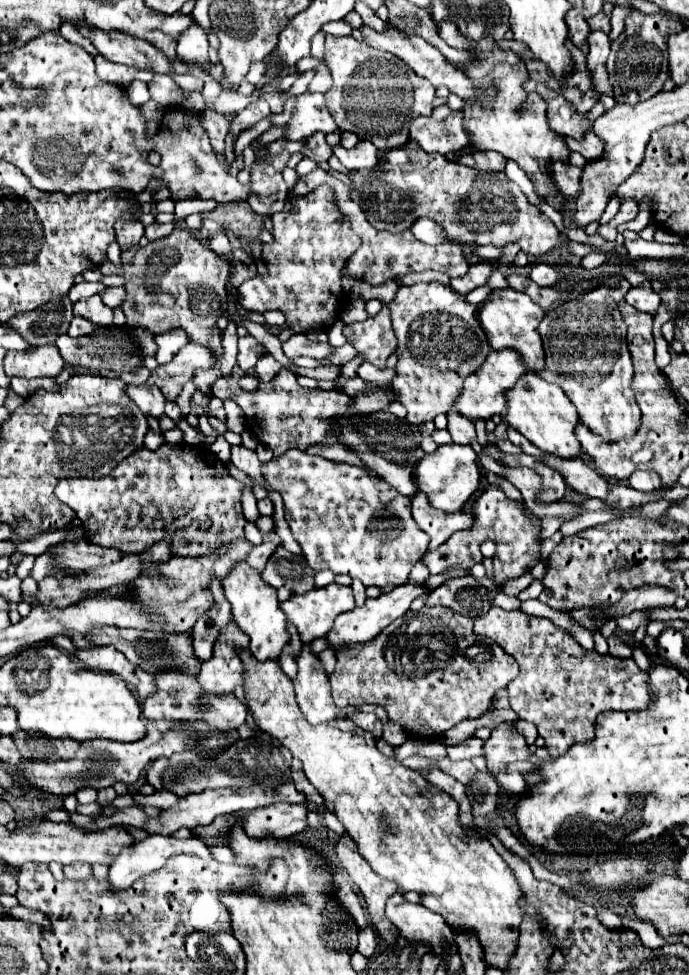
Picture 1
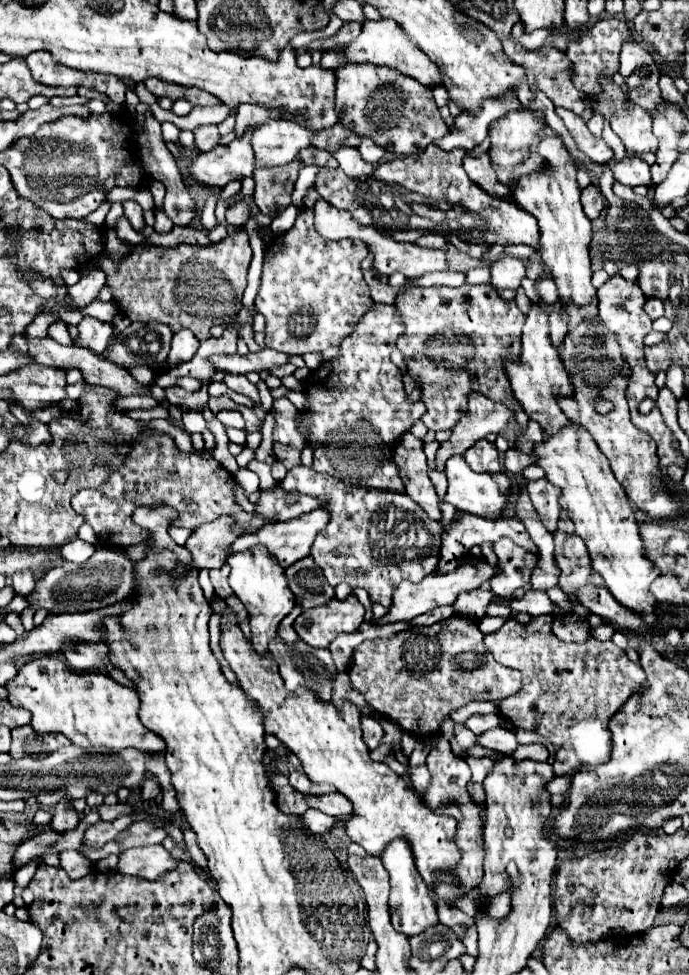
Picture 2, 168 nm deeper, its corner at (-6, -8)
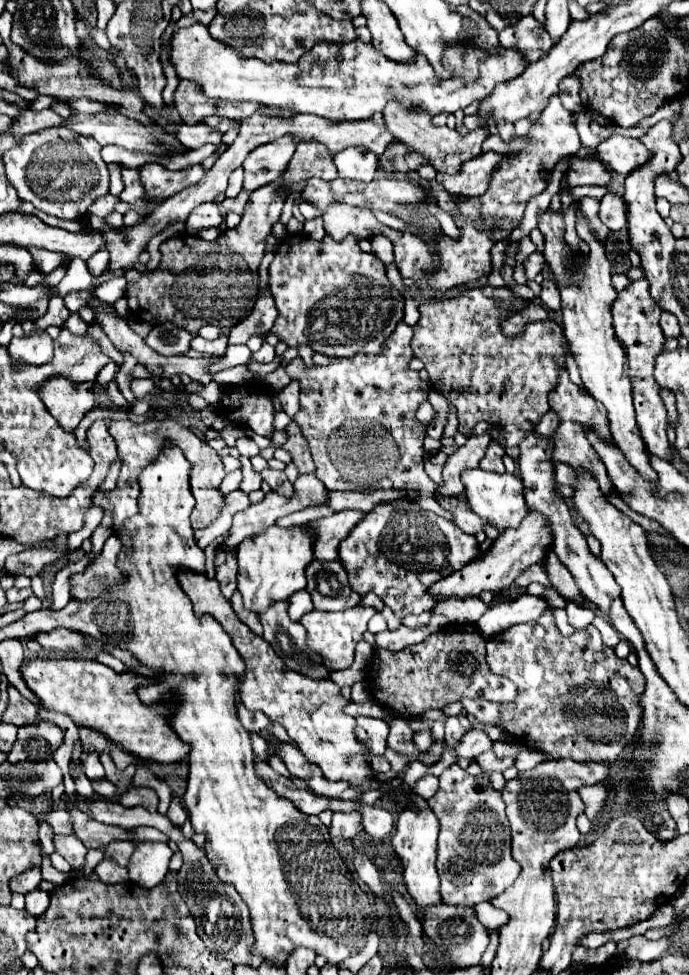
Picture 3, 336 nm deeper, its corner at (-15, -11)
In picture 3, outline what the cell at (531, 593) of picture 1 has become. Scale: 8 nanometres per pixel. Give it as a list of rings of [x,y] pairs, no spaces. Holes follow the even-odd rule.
[[[571,601],[567,603],[565,609],[567,609],[567,615],[569,615],[569,623],[571,623],[573,627],[579,627],[579,629],[591,625],[595,618],[595,612],[593,609],[583,607],[583,605],[575,605],[575,603],[571,603]]]

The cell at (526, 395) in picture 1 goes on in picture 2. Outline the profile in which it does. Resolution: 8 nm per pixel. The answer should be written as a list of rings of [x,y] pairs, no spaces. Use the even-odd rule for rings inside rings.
[[[574,422],[538,444],[534,454],[538,456],[538,466],[544,468],[546,478],[560,488],[562,494],[558,504],[574,522],[576,534],[586,542],[592,566],[604,578],[610,594],[622,606],[634,610],[634,614],[642,614],[646,628],[658,632],[662,622],[656,612],[658,602],[650,592],[650,584],[660,576],[660,570],[646,558],[634,508],[620,482],[614,478],[608,458],[604,458],[590,434]]]

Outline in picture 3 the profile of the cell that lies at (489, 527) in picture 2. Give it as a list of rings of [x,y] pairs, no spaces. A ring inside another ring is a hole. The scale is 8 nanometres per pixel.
[[[547,551],[545,555],[545,571],[549,575],[551,587],[555,587],[559,591],[561,597],[565,597],[567,601],[575,601],[579,605],[587,605],[585,595],[581,593],[581,589],[575,585],[573,575],[569,573],[569,569],[557,559],[557,555],[553,551]]]

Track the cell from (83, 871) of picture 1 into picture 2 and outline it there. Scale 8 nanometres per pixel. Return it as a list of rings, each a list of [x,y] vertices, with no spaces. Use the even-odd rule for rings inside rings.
[[[66,850],[66,852],[60,852],[60,868],[64,868],[68,872],[70,878],[82,878],[86,874],[90,874],[94,870],[94,864],[84,858],[78,850]]]

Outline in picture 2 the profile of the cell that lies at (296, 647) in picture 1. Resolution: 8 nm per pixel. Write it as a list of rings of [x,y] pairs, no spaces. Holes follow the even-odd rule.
[[[296,604],[294,606],[294,610],[280,622],[280,626],[278,626],[278,636],[282,638],[282,640],[286,640],[288,644],[292,644],[292,642],[296,642],[298,640],[298,634],[296,634],[296,630],[294,630],[294,620],[298,618],[298,614],[302,612],[302,608]]]

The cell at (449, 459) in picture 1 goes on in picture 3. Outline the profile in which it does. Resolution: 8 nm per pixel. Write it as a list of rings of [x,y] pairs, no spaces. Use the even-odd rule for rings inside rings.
[[[477,467],[477,469],[465,469],[461,473],[461,481],[465,485],[467,503],[473,509],[473,513],[477,513],[481,519],[489,521],[489,525],[493,525],[499,531],[519,527],[523,517],[529,513],[527,505],[525,505],[525,497],[523,497],[523,483],[519,477],[515,477],[511,473],[497,475],[497,473],[489,473],[489,471],[483,471]]]

